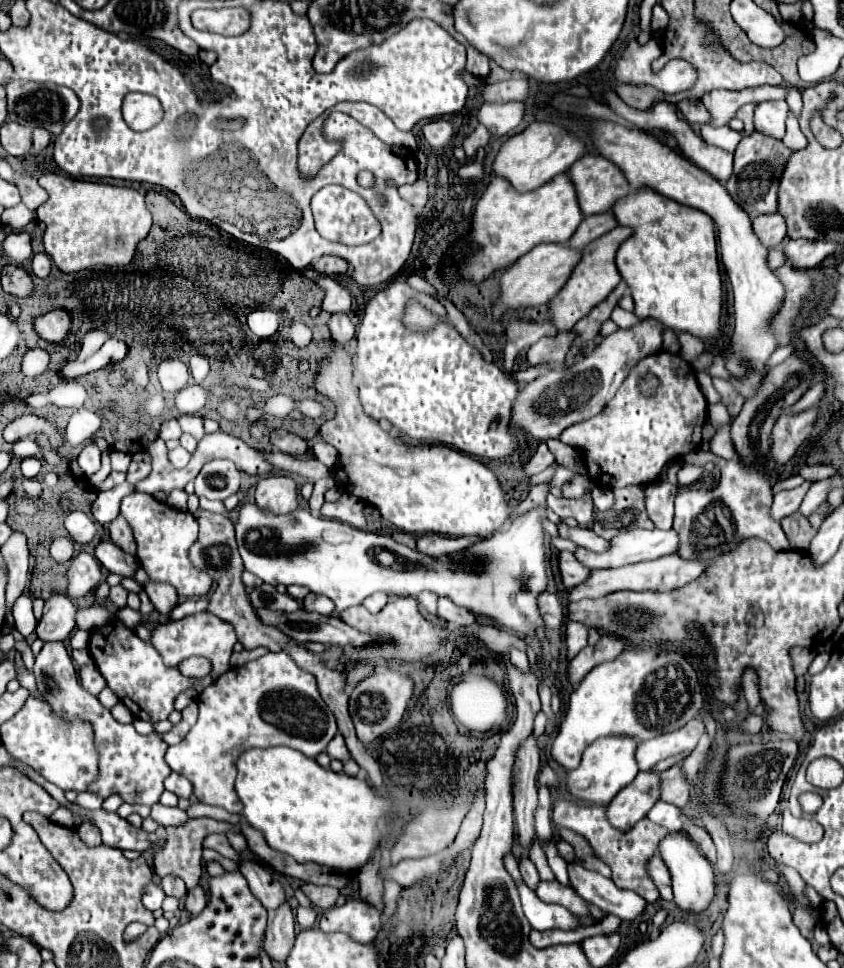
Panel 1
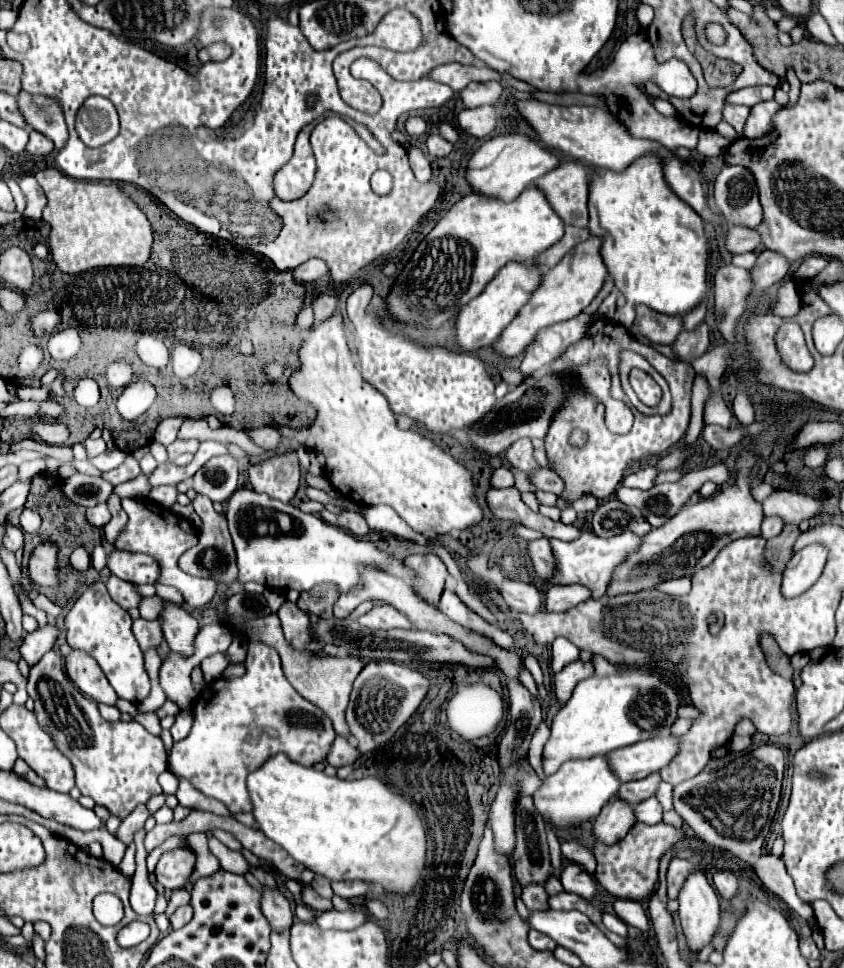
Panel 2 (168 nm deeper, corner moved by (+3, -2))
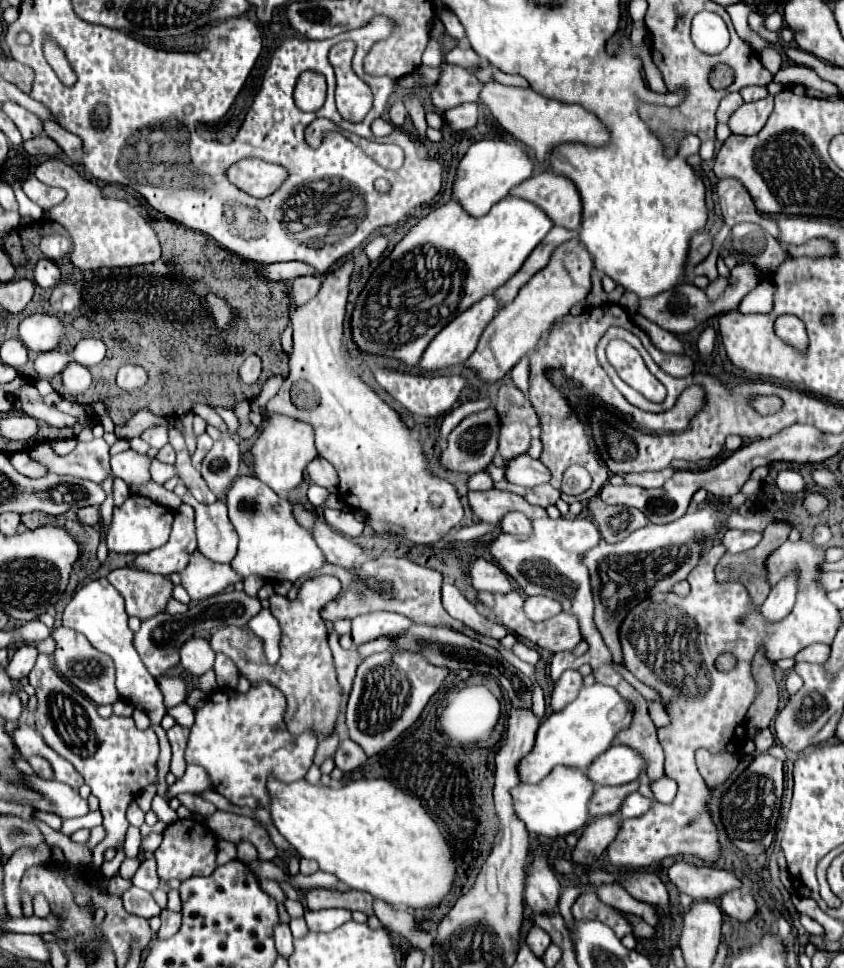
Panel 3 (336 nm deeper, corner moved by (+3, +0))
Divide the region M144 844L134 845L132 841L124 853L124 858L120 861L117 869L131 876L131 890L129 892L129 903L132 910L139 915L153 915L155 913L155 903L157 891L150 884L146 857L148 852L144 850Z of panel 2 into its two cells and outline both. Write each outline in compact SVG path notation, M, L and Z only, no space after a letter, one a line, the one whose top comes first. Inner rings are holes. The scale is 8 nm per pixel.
M132 841L127 845L124 858L117 867L119 872L125 873L125 876L132 876L136 870L135 852L134 841Z
M136 844L135 846L136 870L131 876L129 903L136 914L153 915L155 913L157 891L149 882L146 865L148 852L144 850L144 846L144 844Z

